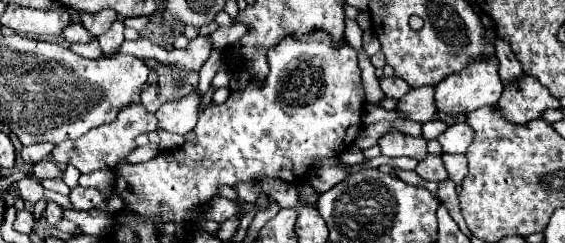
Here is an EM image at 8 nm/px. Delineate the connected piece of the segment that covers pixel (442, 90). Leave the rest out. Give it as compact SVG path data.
M491 53L489 57L485 55L469 61L465 69L445 77L435 87L435 105L437 111L441 113L469 113L485 105L495 105L501 99L501 93L503 93L503 85L499 77L499 59L497 53Z

